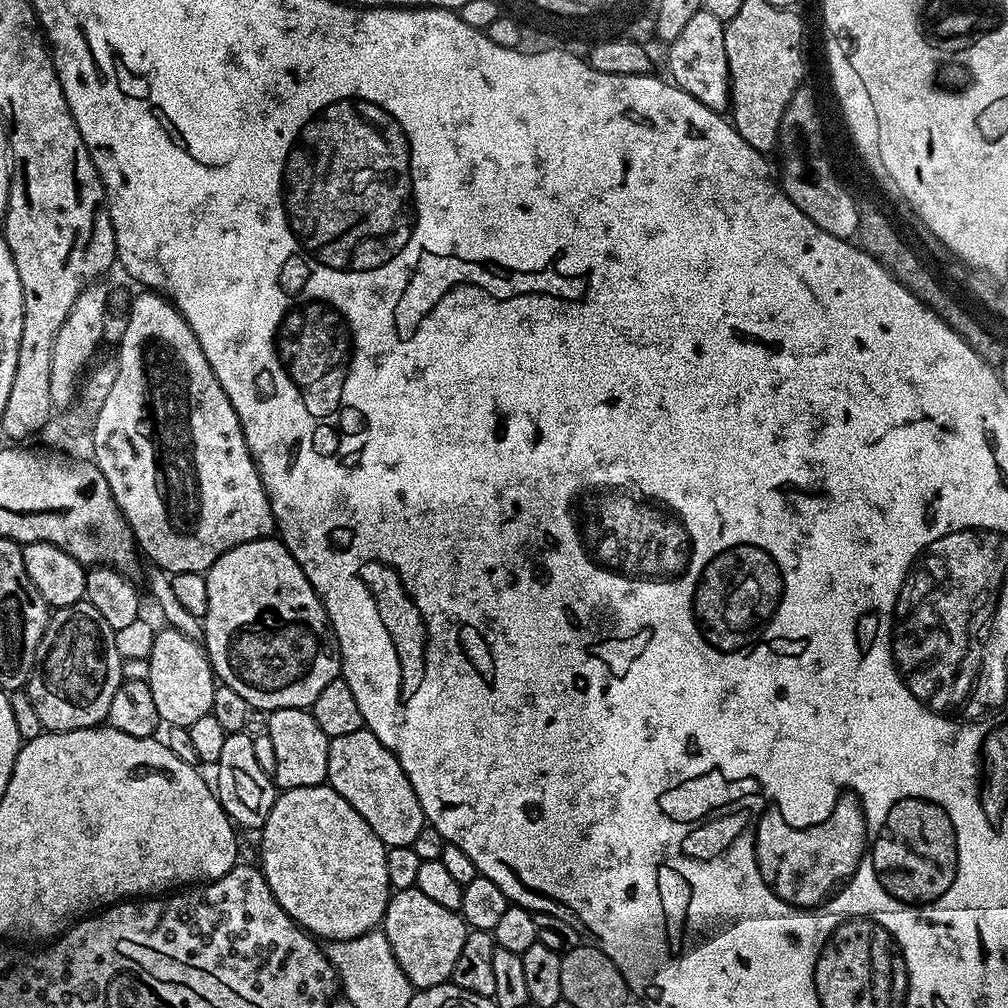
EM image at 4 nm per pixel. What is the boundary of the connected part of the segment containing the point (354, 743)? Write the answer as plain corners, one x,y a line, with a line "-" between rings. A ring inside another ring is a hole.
359,728
354,734
333,736
328,742
328,778
327,783
378,834
378,838
388,848
398,846
412,847
420,831
426,827
424,811
410,786
410,778
394,758
394,754
367,728

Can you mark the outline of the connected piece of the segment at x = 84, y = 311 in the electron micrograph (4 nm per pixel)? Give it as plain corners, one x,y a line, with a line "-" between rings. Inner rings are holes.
103,283
88,285
76,299
76,306
70,310
66,322
62,322
62,330
54,338
54,354
50,366
50,396
57,409
64,410
75,401
78,385
89,367
88,359
96,352
100,339
104,336
104,315
108,312
108,292

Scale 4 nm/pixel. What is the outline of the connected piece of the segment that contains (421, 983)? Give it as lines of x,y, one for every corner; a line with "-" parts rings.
416,887
401,888
389,895
382,930
386,934
386,942
390,942
390,950
394,950
398,966
402,966
402,974
406,974
416,990
451,981
454,962
470,931
459,912
446,910
446,906
433,902

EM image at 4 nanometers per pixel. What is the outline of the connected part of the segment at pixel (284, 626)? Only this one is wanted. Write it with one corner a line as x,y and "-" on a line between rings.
269,538
267,540
255,540
246,542
242,546
234,546
222,554
208,567
206,573
206,614
202,618
204,634
202,637
202,647
208,653
208,661
212,663
213,673
221,684
230,686
230,690
235,690
237,694
242,694
246,698
249,709
264,708
265,713
272,712
275,708
306,708
311,709
314,698
322,694
322,689
330,686
340,675
340,654
336,643
336,635
332,632
332,625
328,622
328,615
324,609
324,604
320,601
320,595
310,586
306,574
294,562
294,558
288,553
288,547
279,539

